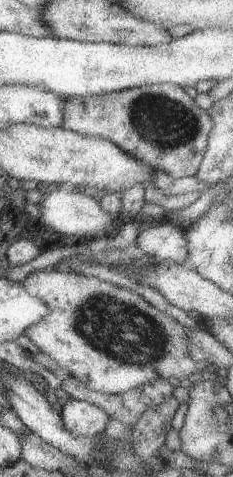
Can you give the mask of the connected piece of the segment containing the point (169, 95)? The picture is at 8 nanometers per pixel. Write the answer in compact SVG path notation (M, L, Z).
M168 83L144 85L113 93L68 97L62 105L61 127L82 136L100 137L121 148L128 156L162 170L172 178L195 176L201 165L212 119L182 87Z

